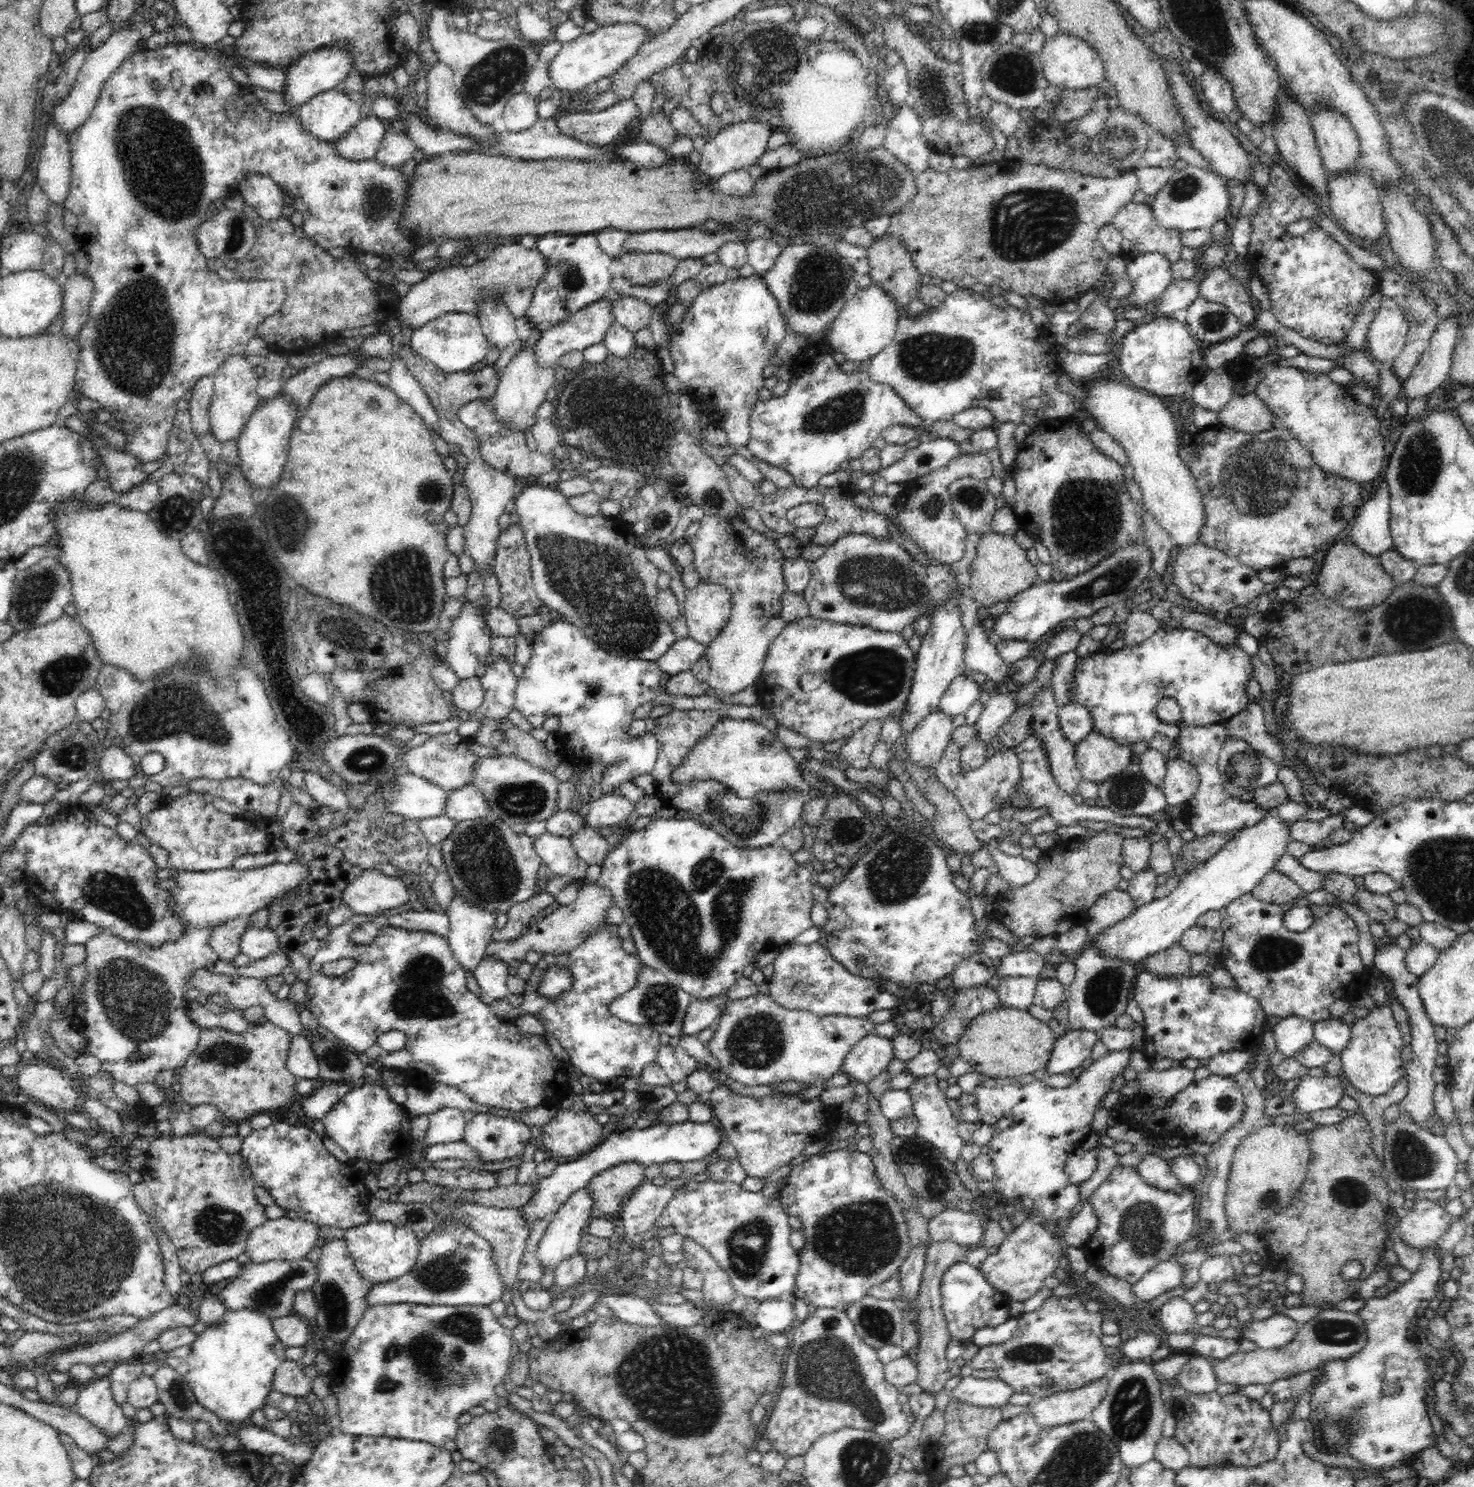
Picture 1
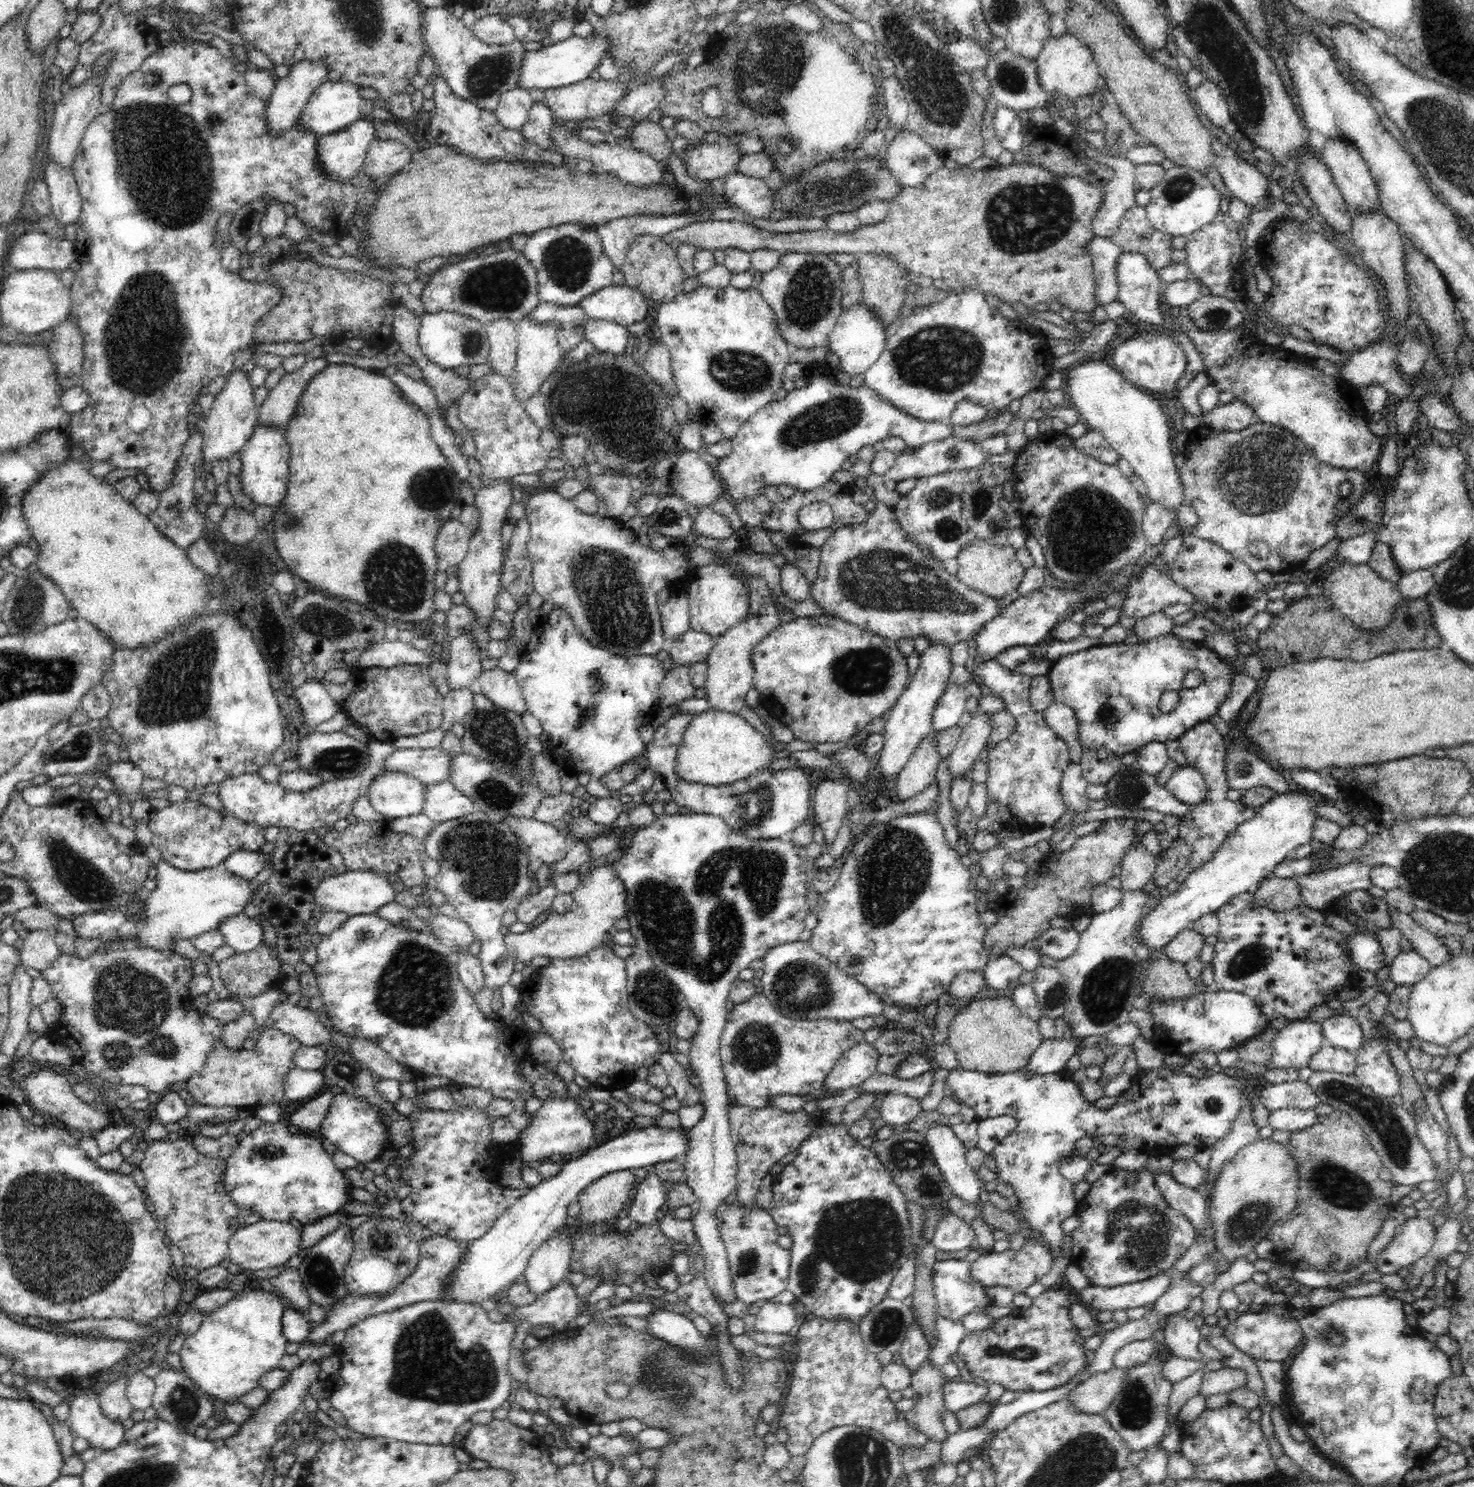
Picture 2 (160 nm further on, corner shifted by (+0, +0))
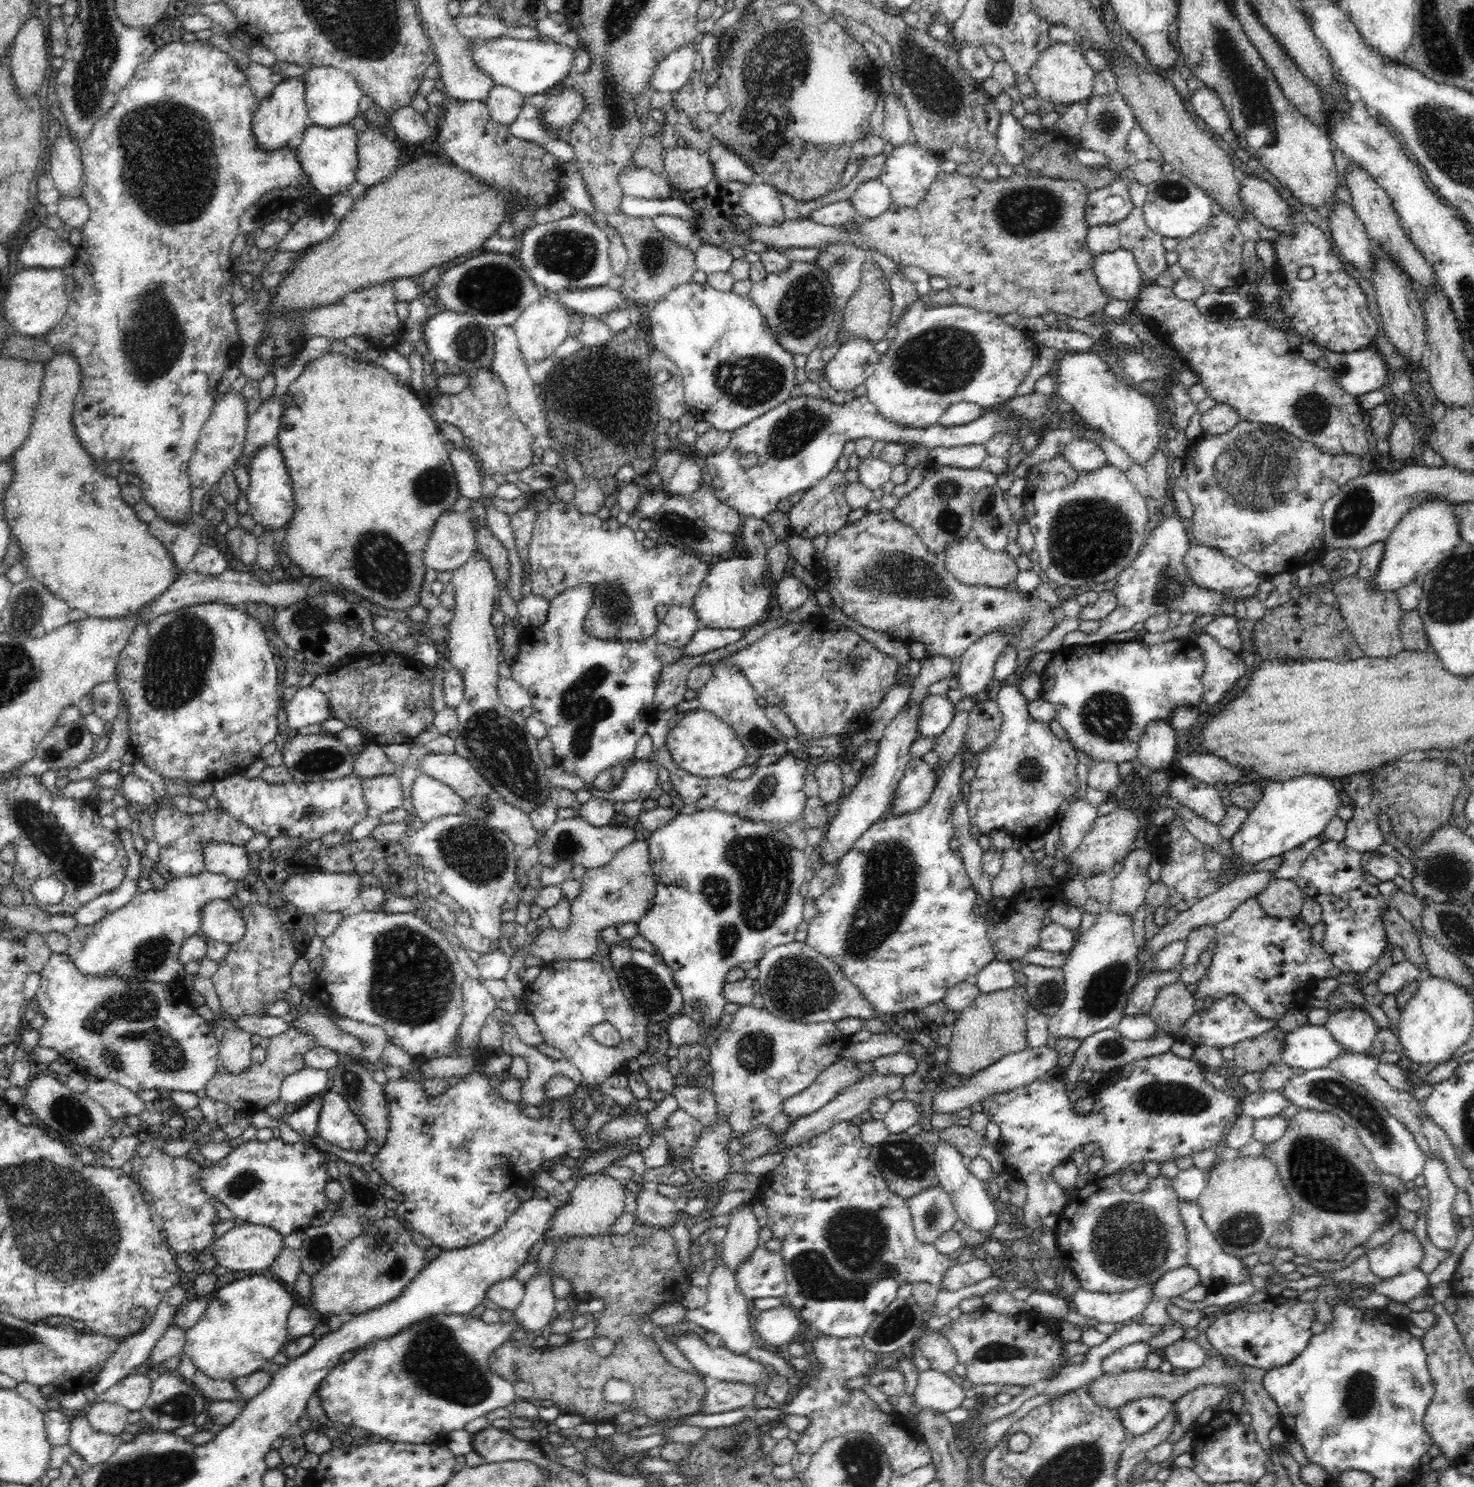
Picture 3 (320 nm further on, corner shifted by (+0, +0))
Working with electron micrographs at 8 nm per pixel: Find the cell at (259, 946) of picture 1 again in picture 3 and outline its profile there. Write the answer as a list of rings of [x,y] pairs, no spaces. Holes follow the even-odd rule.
[[[216,900],[203,911],[201,934],[226,945],[236,944],[244,938],[246,923],[240,911],[235,910],[230,901]]]

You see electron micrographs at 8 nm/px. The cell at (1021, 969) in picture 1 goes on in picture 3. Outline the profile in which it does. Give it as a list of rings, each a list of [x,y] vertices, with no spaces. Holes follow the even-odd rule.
[[[992,960],[980,972],[977,972],[974,982],[979,991],[986,995],[1012,989],[1016,985],[1014,972],[1017,967],[1013,962]]]

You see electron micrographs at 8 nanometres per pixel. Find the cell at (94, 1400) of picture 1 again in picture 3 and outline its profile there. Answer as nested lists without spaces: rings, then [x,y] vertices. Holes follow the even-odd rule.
[[[86,1409],[84,1414],[76,1414],[72,1418],[69,1433],[69,1444],[83,1460],[84,1468],[92,1468],[94,1464],[108,1460],[123,1442],[120,1435],[112,1435],[94,1431],[88,1421]]]

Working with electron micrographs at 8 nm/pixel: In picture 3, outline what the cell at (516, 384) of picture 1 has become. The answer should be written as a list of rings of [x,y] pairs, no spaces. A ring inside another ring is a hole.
[[[544,292],[538,302],[522,311],[513,327],[524,362],[531,364],[553,356],[556,348],[569,337],[568,332],[572,327],[570,313],[568,308],[559,302],[558,294],[545,294]]]

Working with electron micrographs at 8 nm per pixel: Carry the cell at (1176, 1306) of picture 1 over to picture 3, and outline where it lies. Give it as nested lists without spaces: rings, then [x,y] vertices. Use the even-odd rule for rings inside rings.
[[[1183,1338],[1166,1346],[1164,1356],[1175,1372],[1197,1370],[1204,1365],[1204,1360],[1207,1360],[1207,1352],[1201,1341]]]

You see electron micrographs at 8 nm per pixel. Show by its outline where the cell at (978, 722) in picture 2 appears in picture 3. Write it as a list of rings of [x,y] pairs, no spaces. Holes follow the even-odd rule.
[[[962,746],[958,750],[958,754],[954,754],[954,758],[942,768],[942,773],[937,776],[936,788],[932,791],[931,796],[918,809],[912,812],[901,813],[900,816],[892,815],[886,817],[885,820],[876,821],[856,842],[852,848],[840,857],[840,860],[835,863],[836,877],[830,889],[816,899],[818,914],[808,921],[808,937],[805,944],[816,950],[820,955],[830,958],[834,963],[840,966],[843,973],[852,981],[852,984],[859,988],[859,991],[875,1008],[876,1014],[900,1013],[900,1012],[915,1012],[925,1008],[925,1006],[941,1001],[948,988],[952,988],[960,981],[972,981],[976,979],[977,972],[980,972],[986,964],[995,960],[994,948],[990,943],[987,926],[989,923],[983,918],[980,918],[977,911],[976,900],[978,893],[972,887],[972,881],[968,877],[965,870],[963,858],[959,855],[953,839],[954,825],[952,824],[952,810],[954,804],[962,798],[961,788],[963,780],[961,778],[962,771],[968,763],[964,765],[964,753],[967,752]]]

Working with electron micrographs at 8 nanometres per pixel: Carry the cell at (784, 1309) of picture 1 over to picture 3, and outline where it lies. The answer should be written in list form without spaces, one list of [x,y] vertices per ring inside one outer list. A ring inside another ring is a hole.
[[[787,1303],[777,1308],[763,1310],[756,1319],[754,1332],[774,1348],[787,1346],[790,1341],[800,1338],[799,1315],[788,1307]]]

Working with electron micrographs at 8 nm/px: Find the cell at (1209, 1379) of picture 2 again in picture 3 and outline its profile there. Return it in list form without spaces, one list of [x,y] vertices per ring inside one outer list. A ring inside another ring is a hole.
[[[1205,1385],[1185,1393],[1173,1402],[1172,1411],[1176,1414],[1176,1426],[1167,1442],[1175,1445],[1187,1432],[1196,1427],[1196,1420],[1209,1407],[1215,1408],[1230,1389],[1218,1385]]]

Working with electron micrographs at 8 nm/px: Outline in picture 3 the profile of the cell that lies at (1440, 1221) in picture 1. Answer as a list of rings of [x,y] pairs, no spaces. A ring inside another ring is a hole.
[[[1402,1229],[1386,1243],[1377,1246],[1367,1254],[1372,1274],[1382,1279],[1410,1272],[1420,1264],[1423,1256],[1422,1244],[1412,1230]]]

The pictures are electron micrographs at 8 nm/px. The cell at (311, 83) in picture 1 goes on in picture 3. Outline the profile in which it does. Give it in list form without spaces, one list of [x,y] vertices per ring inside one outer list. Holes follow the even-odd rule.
[[[304,76],[288,77],[277,84],[272,92],[261,99],[260,106],[252,117],[251,132],[264,149],[284,148],[285,145],[298,146],[306,128],[307,108],[305,105],[306,81]]]

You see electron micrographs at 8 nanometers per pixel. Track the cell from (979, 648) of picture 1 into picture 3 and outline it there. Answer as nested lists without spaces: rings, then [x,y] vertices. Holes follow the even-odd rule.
[[[1053,651],[1037,652],[1030,664],[1020,674],[1018,684],[1003,682],[995,699],[1003,713],[1003,723],[999,735],[988,745],[988,748],[979,752],[979,766],[975,769],[975,776],[968,782],[970,796],[967,800],[969,820],[972,825],[978,826],[982,833],[989,833],[992,829],[1004,831],[1013,839],[1029,843],[1035,838],[1042,837],[1047,830],[1059,821],[1058,808],[1070,794],[1079,791],[1079,778],[1076,768],[1079,764],[1078,755],[1074,746],[1065,740],[1056,737],[1048,723],[1036,720],[1030,713],[1030,700],[1023,695],[1023,683],[1030,673],[1041,676],[1044,669],[1052,660]]]

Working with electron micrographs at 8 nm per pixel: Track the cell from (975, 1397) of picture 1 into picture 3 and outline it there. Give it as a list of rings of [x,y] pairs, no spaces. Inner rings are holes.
[[[934,1370],[920,1372],[917,1388],[913,1391],[915,1403],[924,1409],[934,1409],[940,1413],[960,1408],[966,1399],[962,1386]]]

